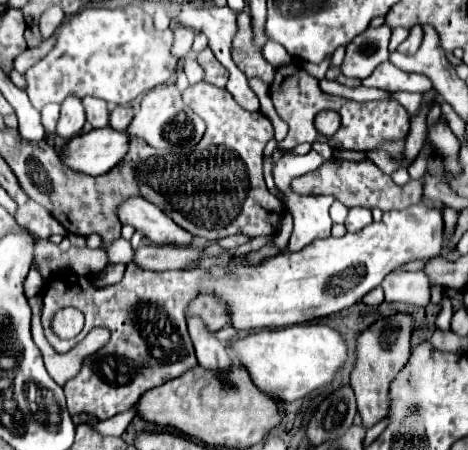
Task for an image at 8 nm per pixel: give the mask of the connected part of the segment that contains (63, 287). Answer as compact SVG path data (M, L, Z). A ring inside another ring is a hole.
M135 262L127 264L125 276L117 286L97 288L77 274L55 274L43 292L43 328L47 342L61 354L73 350L93 328L101 326L111 332L109 342L83 360L81 370L65 386L67 408L71 416L93 414L99 420L113 418L133 408L141 396L167 380L181 376L197 364L191 338L185 324L187 304L201 294L205 270L143 270ZM73 306L85 314L85 328L71 340L61 340L51 332L51 318L59 308Z

